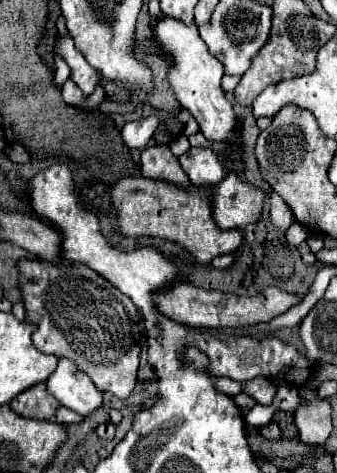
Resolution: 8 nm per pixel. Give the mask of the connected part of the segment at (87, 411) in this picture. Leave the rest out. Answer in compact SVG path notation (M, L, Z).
M60 359L54 375L46 381L50 393L60 401L60 405L76 411L82 417L94 415L104 401L104 393L100 393L94 383L90 383L88 375L76 371L74 363L68 359Z

